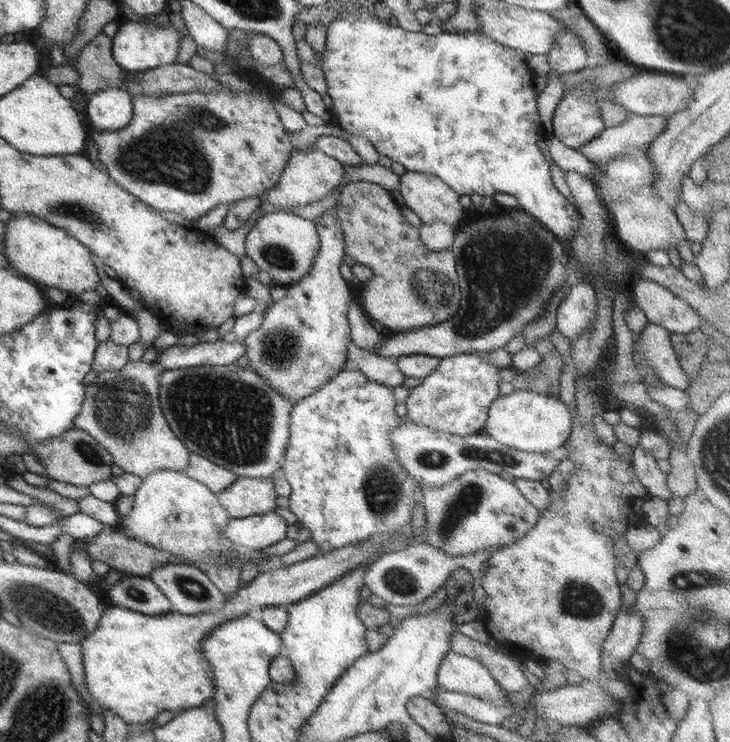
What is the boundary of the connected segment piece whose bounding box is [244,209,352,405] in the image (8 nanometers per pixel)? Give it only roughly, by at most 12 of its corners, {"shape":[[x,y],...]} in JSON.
{"shape":[[341,220],[314,221],[304,279],[244,339],[294,405],[345,368],[352,286]]}

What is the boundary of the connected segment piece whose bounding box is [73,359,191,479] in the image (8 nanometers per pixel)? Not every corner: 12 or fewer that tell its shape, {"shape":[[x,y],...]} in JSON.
{"shape":[[157,361],[100,372],[73,427],[142,479],[184,472]]}

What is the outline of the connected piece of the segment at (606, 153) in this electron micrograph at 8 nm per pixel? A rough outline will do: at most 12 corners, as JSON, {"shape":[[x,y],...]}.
{"shape":[[630,115],[580,152],[602,163],[646,150],[665,132],[665,116]]}

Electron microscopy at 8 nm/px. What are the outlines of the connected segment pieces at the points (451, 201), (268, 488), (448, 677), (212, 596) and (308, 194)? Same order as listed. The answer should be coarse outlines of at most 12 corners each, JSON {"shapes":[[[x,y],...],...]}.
{"shapes":[[[406,171],[404,205],[426,224],[455,227],[459,194],[434,175]],[[239,476],[217,494],[231,518],[277,508],[272,477]],[[448,651],[437,686],[505,706],[509,693],[481,662]],[[188,563],[160,565],[149,579],[173,612],[222,608],[225,596]],[[294,148],[278,184],[274,208],[322,200],[345,181],[343,163],[317,148]]]}

